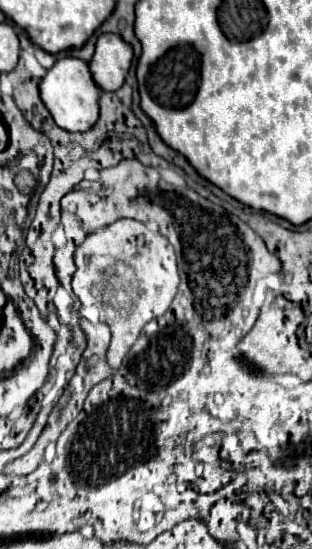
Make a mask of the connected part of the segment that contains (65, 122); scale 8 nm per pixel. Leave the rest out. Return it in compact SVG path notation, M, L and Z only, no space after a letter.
M65 57L59 59L49 71L47 75L41 79L41 99L45 103L45 107L49 109L51 117L55 119L55 123L65 129L65 131L89 131L95 121L99 119L99 93L101 89L95 85L89 65L77 57Z

